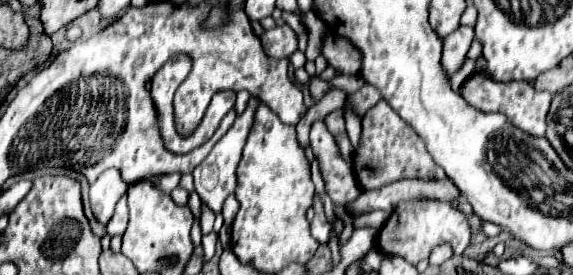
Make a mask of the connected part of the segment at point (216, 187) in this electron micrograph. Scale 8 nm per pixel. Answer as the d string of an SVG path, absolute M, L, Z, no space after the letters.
M251 96L247 108L243 114L237 116L235 124L229 128L229 132L215 144L215 148L211 150L211 154L193 170L193 178L195 178L195 192L201 196L201 200L215 212L221 212L221 206L223 206L223 200L235 192L237 188L237 166L239 166L239 160L241 160L241 154L243 154L243 148L245 148L245 142L247 142L247 136L249 136L249 130L255 122L255 108L261 104L259 98Z

